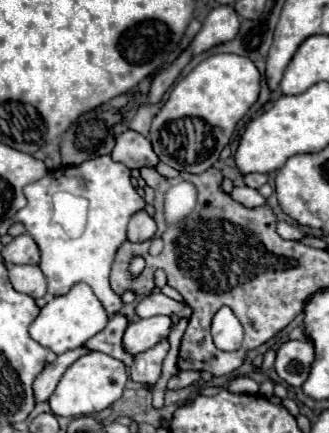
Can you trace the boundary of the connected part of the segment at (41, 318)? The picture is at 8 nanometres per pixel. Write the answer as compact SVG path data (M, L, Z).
M75 284L67 294L51 298L41 308L39 316L29 326L29 334L41 346L53 350L55 354L63 354L67 350L79 348L89 338L99 334L107 326L107 322L109 322L109 316L105 308L101 306L101 302L97 300L97 296L93 294L93 290L87 284Z

